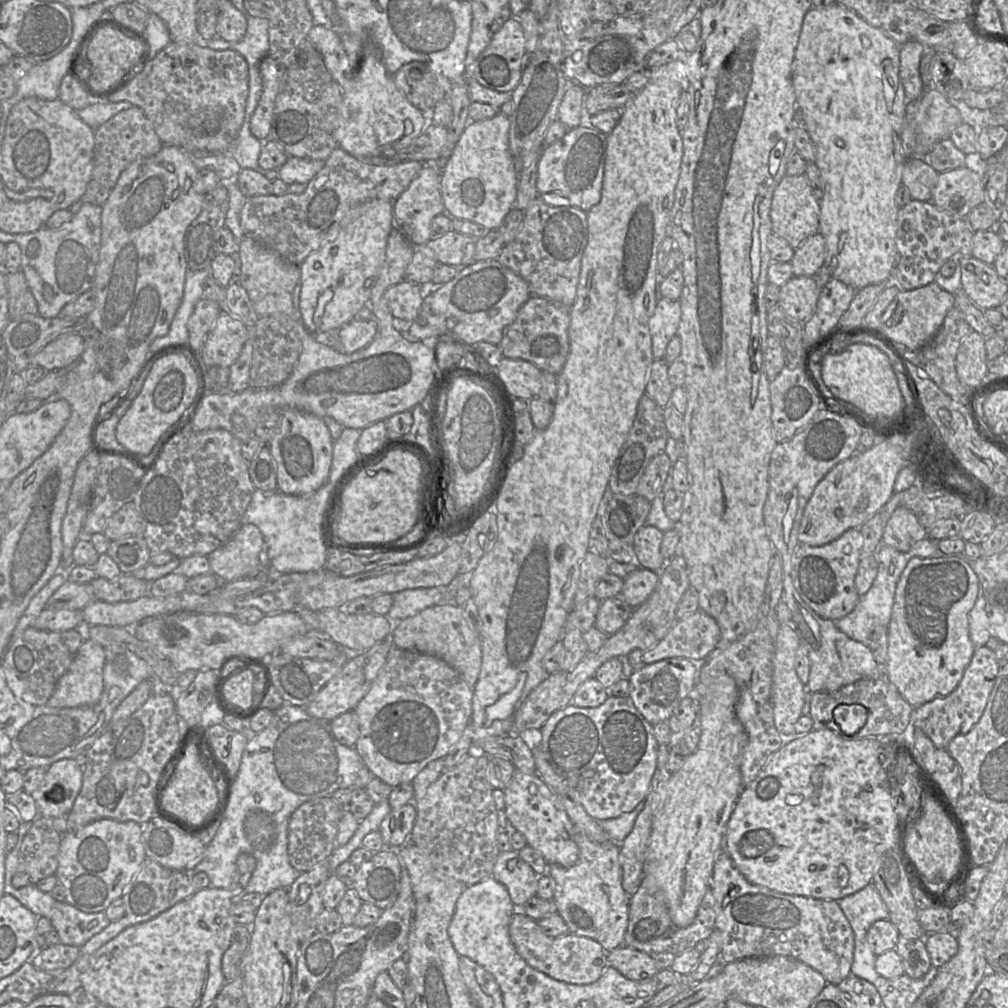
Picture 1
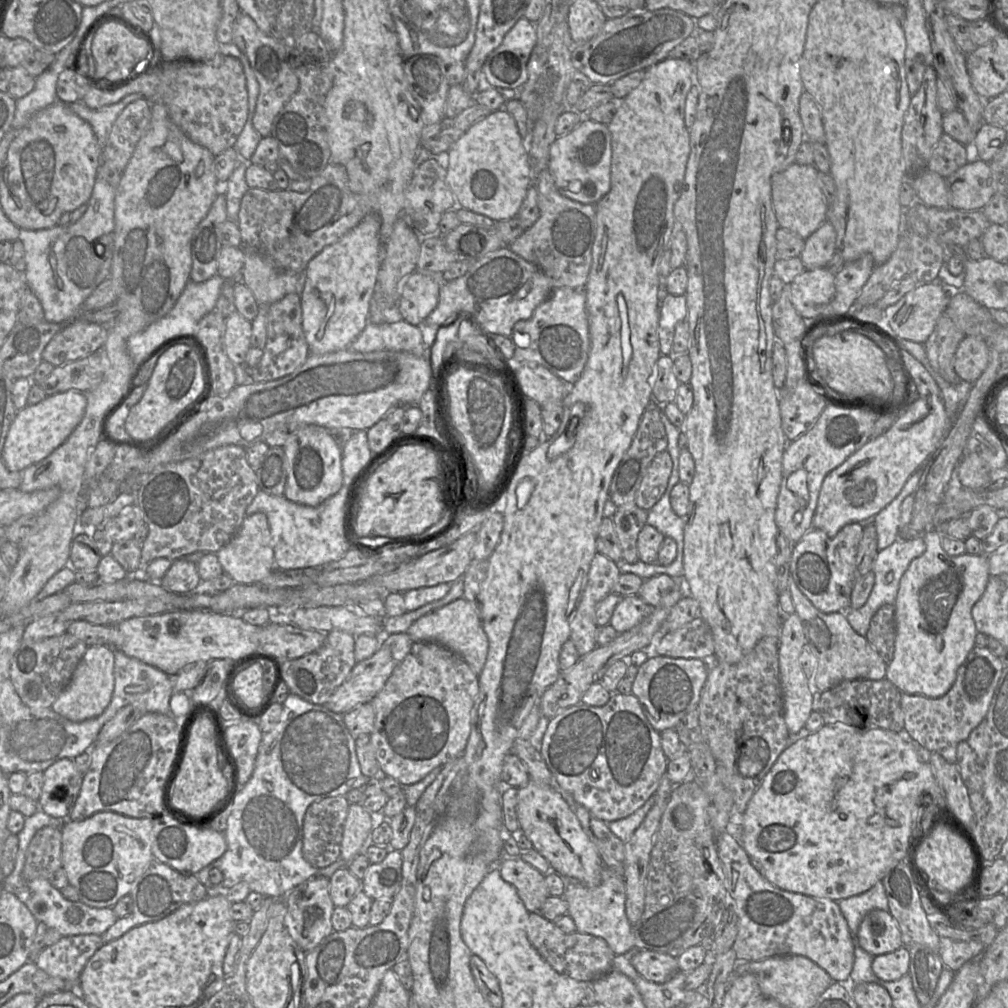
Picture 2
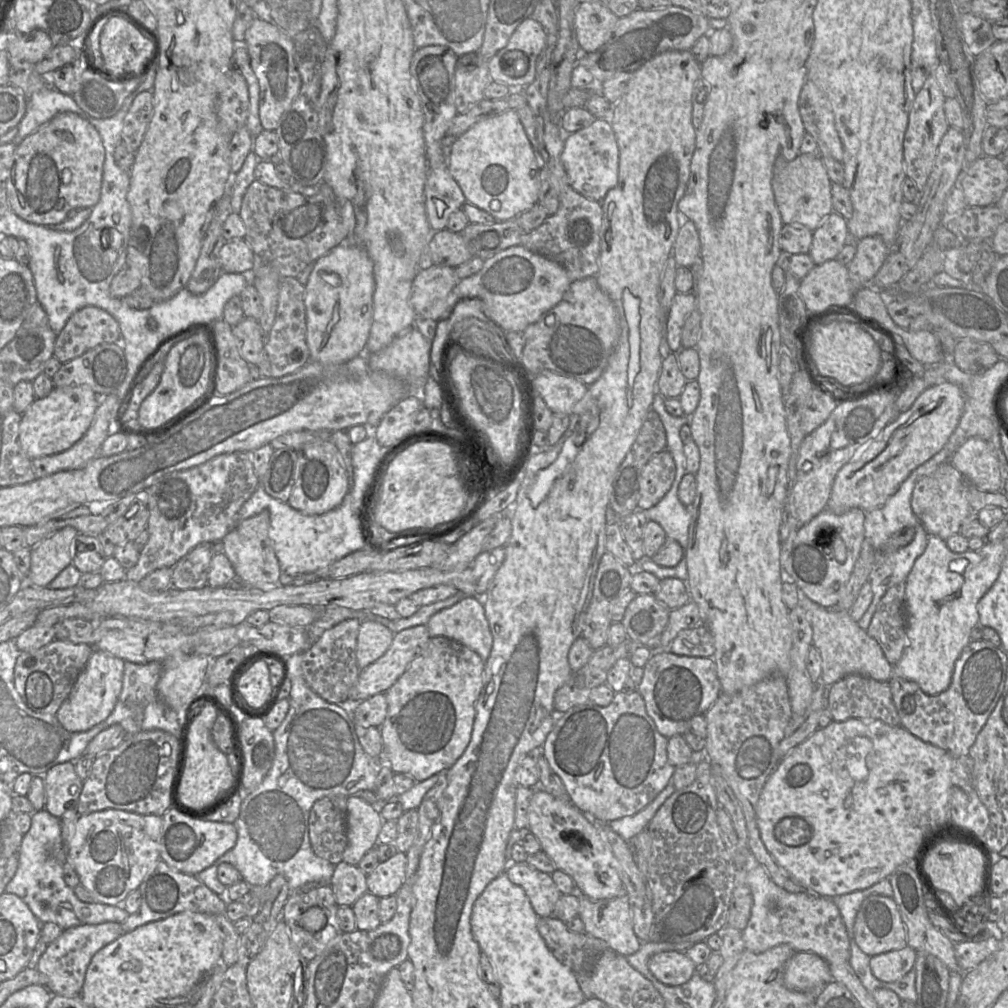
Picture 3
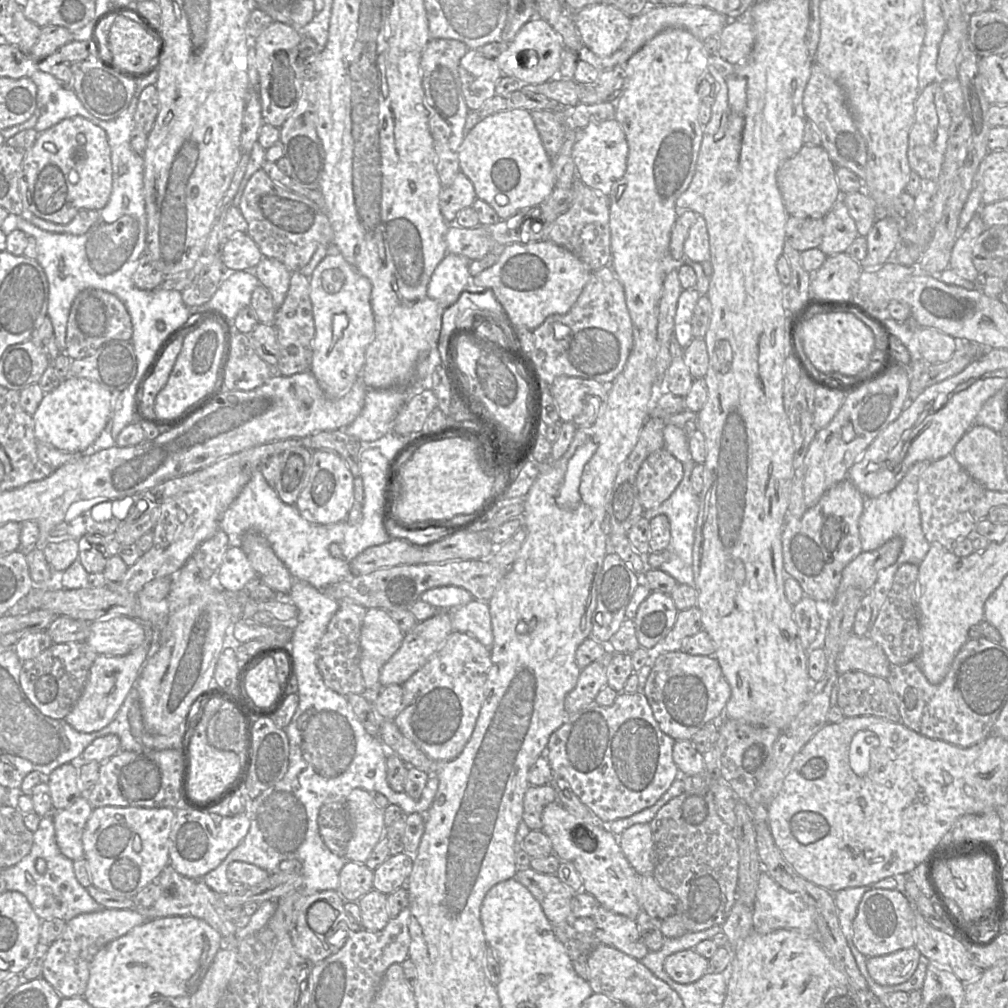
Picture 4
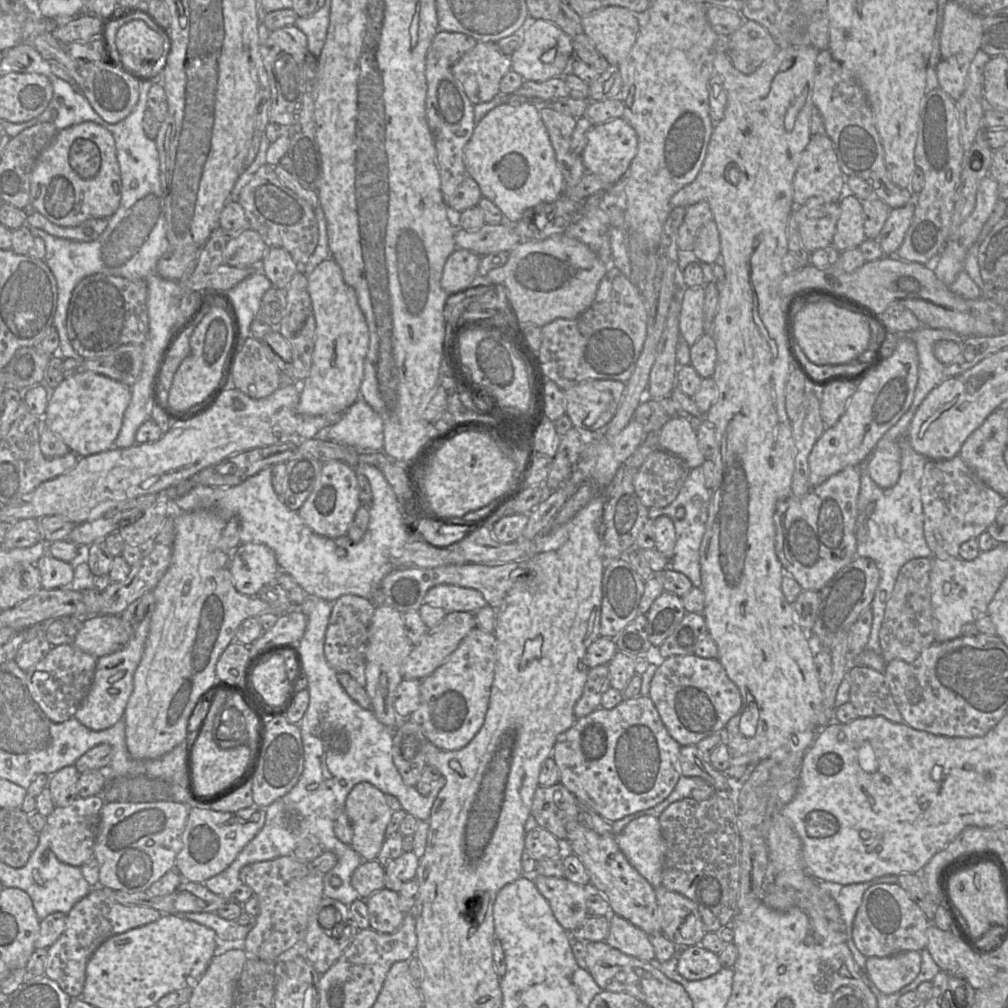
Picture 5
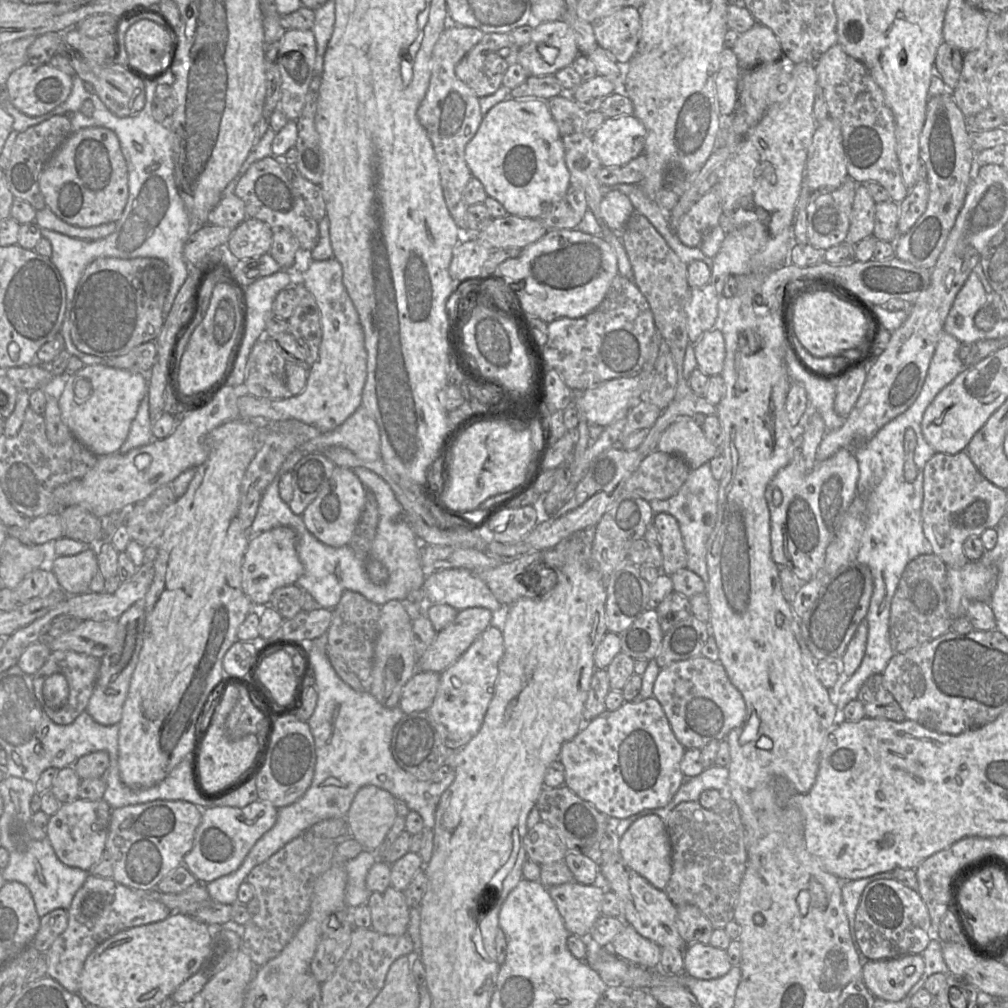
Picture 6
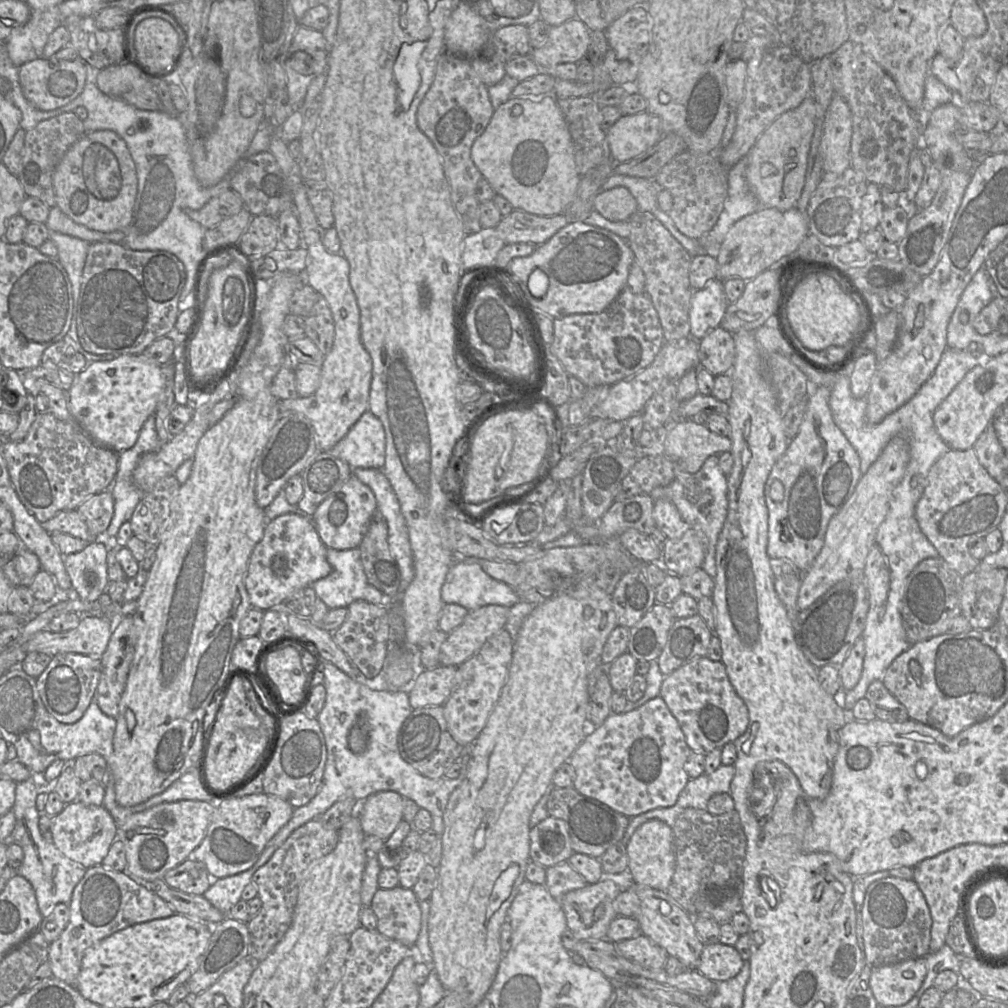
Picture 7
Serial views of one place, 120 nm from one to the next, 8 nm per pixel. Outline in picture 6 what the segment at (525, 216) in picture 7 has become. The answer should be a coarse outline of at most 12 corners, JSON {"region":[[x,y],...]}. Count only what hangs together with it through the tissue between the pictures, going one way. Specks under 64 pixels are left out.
{"region":[[507,214],[470,238],[493,250],[524,248],[547,228],[539,219]]}

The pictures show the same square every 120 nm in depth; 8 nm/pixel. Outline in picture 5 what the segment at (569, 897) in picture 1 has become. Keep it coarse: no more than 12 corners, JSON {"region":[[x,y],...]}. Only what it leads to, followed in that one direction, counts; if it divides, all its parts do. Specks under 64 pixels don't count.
{"region":[[615,914],[605,942],[645,962],[655,958],[650,936]]}

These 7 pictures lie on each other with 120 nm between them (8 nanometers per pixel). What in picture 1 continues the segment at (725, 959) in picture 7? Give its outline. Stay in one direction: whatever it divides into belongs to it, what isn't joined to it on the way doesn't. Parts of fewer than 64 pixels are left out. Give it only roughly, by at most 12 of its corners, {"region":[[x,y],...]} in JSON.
{"region":[[621,945],[607,966],[629,980],[648,982],[658,972],[646,953]]}

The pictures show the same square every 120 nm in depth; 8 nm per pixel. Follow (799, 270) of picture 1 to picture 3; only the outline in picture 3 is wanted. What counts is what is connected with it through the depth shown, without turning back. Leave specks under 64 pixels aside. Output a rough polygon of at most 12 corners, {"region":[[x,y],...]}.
{"region":[[833,211],[813,232],[815,265],[834,260],[850,239],[847,220]]}

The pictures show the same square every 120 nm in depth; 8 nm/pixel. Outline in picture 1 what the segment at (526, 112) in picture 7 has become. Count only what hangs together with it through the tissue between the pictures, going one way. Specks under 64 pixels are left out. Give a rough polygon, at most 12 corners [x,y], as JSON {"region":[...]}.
{"region":[[509,118],[469,121],[441,171],[445,212],[490,230],[514,207]]}

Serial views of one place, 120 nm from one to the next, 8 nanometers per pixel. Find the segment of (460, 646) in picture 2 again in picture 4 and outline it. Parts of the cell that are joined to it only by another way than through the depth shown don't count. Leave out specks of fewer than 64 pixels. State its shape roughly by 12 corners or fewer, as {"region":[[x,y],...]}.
{"region":[[473,599],[450,612],[453,631],[492,647],[488,601]]}

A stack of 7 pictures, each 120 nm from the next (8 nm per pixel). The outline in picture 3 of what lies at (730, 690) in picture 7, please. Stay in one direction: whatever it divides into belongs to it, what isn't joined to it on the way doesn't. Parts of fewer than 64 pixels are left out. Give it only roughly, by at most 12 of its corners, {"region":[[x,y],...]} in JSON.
{"region":[[660,649],[637,691],[666,738],[722,693],[713,658]]}

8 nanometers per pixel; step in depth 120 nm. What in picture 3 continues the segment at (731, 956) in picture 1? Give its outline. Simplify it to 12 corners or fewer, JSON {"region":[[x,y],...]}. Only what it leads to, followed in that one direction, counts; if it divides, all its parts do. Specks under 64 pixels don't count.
{"region":[[719,807],[721,837],[746,872],[753,904],[745,950],[780,944],[850,962],[833,899],[775,884],[740,846]]}

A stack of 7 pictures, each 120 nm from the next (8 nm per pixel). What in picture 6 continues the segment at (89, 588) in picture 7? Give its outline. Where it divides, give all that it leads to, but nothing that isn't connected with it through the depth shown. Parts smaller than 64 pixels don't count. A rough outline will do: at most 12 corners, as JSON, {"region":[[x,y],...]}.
{"region":[[96,547],[56,556],[50,571],[67,595],[90,592]]}

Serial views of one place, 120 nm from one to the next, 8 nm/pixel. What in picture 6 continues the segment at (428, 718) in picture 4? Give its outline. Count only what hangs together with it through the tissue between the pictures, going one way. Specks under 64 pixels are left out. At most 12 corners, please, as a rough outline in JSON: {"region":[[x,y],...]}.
{"region":[[490,625],[440,674],[427,712],[450,750],[479,732],[503,633]]}

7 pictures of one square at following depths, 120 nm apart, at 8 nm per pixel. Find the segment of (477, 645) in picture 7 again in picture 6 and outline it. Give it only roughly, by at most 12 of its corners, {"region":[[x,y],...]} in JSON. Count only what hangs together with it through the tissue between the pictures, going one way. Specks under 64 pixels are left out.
{"region":[[466,608],[417,658],[442,673],[491,625],[492,612]]}

